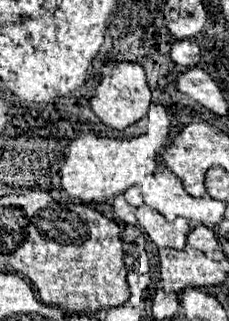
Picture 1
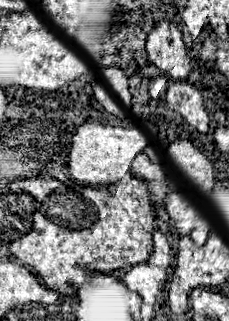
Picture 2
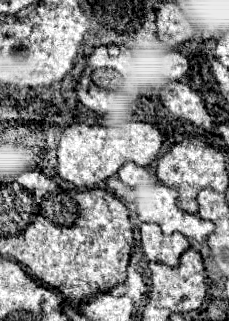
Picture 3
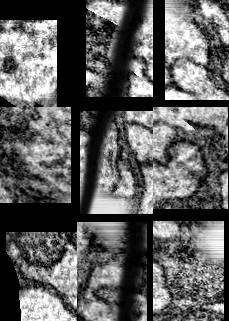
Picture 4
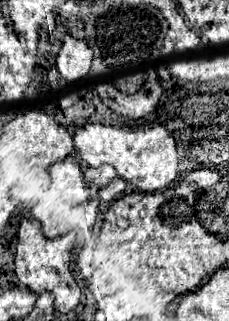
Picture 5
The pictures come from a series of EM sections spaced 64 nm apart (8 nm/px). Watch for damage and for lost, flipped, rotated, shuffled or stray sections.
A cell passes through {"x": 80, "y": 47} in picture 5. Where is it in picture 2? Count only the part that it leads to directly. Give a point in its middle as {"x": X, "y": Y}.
{"x": 166, "y": 48}

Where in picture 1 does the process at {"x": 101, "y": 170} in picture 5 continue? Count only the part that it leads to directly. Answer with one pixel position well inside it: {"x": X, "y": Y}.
{"x": 136, "y": 196}

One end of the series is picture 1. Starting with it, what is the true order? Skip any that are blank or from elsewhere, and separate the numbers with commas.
1, 2, 4, 3, 5

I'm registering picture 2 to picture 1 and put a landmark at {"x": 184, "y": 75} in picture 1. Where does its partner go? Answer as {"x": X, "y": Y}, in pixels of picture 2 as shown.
{"x": 177, "y": 88}

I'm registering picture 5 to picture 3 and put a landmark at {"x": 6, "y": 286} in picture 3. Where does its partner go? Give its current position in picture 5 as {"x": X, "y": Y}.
{"x": 228, "y": 294}

